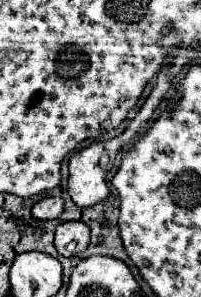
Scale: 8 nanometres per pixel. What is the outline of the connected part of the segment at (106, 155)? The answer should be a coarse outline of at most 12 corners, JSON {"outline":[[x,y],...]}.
{"outline":[[133,138],[93,142],[69,158],[69,196],[87,208],[107,198],[105,172]]}

